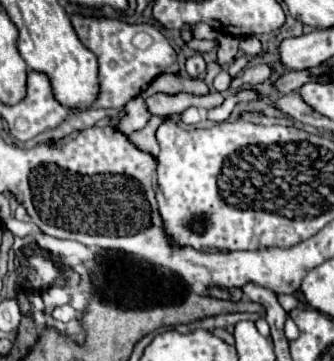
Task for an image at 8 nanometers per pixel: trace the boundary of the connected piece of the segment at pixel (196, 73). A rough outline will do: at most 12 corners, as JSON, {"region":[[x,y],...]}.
{"region":[[194,53],[186,61],[190,77],[200,77],[206,71],[202,53]]}

